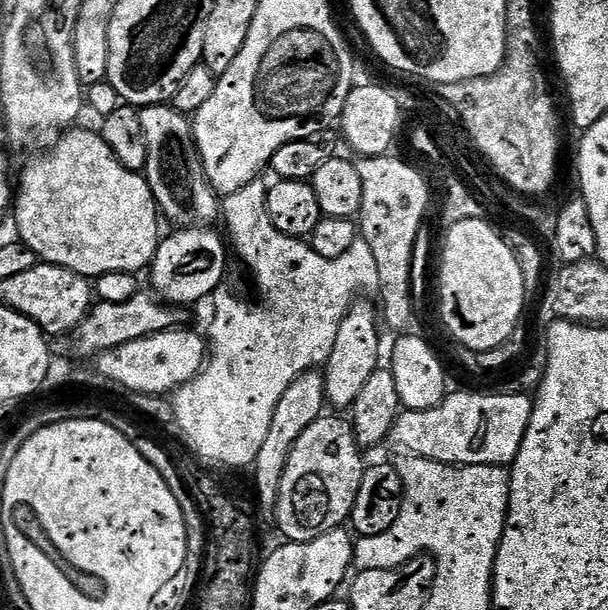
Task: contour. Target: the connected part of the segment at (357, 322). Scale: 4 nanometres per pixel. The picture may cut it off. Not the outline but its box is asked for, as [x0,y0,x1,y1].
[324,300,382,412]

